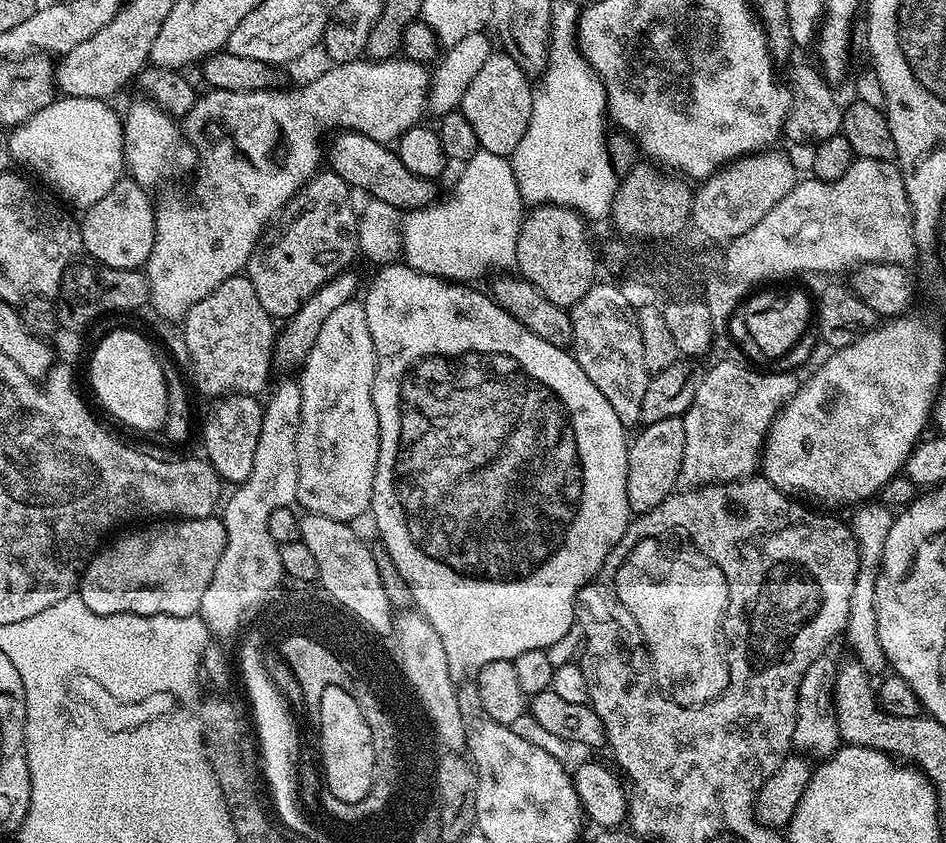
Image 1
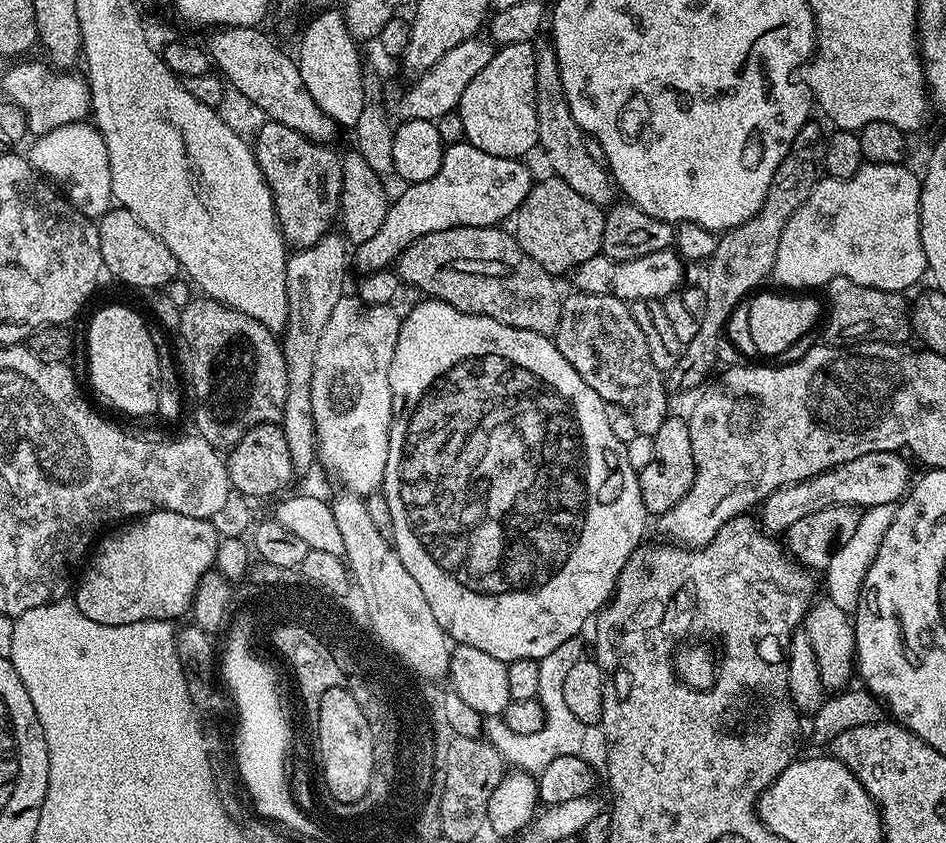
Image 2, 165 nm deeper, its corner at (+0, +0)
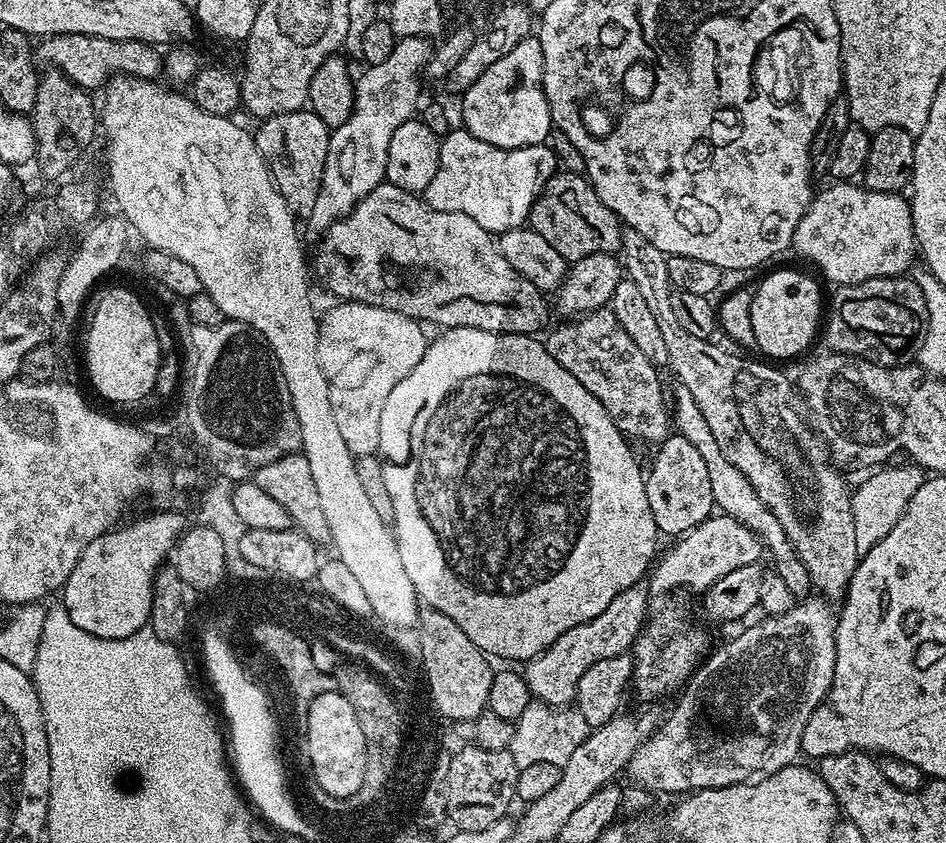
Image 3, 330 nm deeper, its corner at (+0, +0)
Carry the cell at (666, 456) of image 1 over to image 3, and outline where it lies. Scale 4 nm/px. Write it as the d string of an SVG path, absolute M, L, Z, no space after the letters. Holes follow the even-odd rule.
M670 434L655 450L652 469L647 469L644 478L646 502L650 502L650 514L654 514L657 533L664 535L665 532L671 538L679 538L713 515L706 461L692 443L686 442L686 438L678 434Z

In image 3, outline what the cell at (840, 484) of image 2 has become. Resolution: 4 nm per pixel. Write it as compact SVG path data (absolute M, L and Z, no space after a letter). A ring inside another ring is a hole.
M723 514L709 516L673 544L676 545L655 563L647 579L649 597L664 596L667 592L678 591L679 588L693 588L697 594L703 594L710 586L714 586L714 582L718 582L718 578L725 578L730 571L749 566L762 556L760 537L742 526L742 522Z

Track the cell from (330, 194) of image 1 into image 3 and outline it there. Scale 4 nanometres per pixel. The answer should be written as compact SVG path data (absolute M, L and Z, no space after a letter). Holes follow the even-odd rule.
M311 110L274 114L267 120L259 121L258 127L260 129L254 132L256 145L272 172L276 189L284 195L288 205L297 209L300 207L304 214L312 212L318 190L322 188L330 127Z

